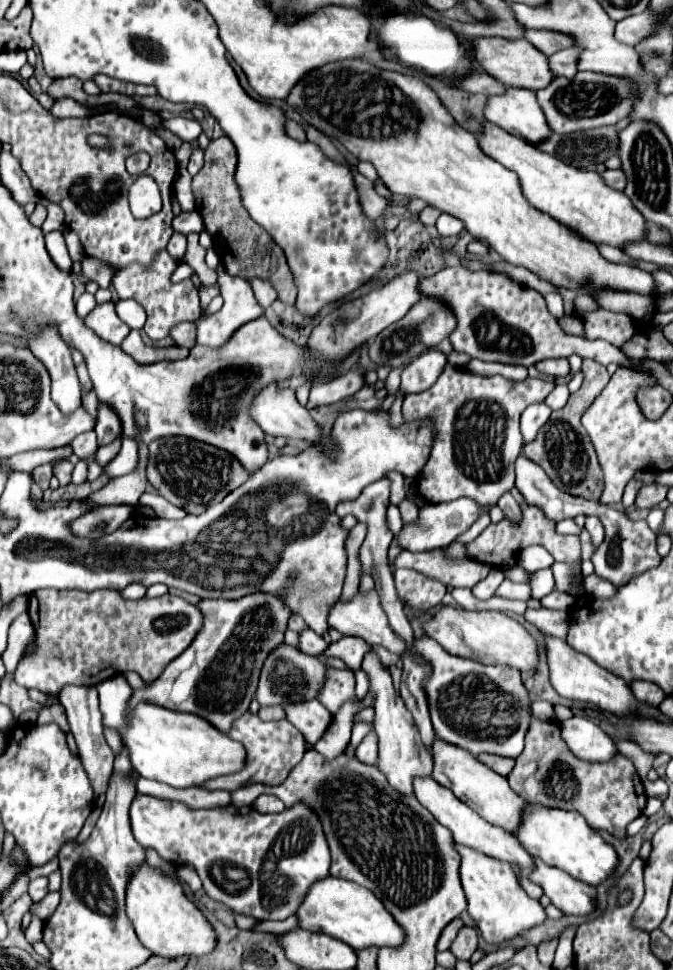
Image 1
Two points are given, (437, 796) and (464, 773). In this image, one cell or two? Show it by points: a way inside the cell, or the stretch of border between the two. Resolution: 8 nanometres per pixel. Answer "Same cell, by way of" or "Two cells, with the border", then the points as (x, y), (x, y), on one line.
Two cells, with the border (430, 776), (442, 787), (450, 789), (460, 801), (467, 803), (468, 807), (471, 807), (488, 823), (497, 825), (508, 833), (515, 834)

